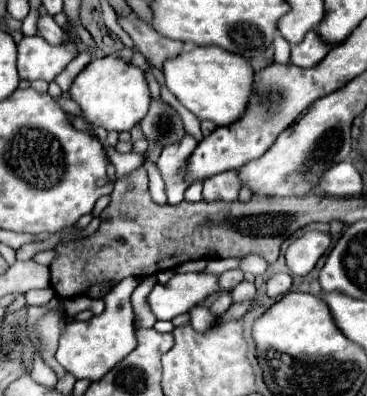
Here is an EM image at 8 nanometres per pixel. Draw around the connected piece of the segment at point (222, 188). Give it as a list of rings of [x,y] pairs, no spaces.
[[[226,171],[214,177],[208,177],[204,181],[204,199],[206,201],[236,201],[238,199],[238,191],[240,191],[240,181],[238,181],[238,173],[236,171]]]

